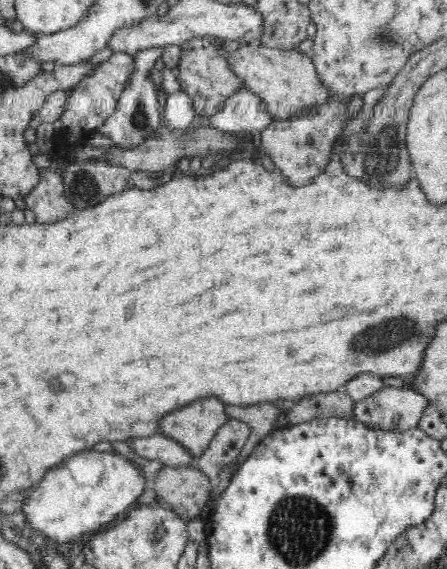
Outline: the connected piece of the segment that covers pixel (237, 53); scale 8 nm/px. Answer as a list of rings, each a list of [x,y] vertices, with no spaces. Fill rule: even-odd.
[[[243,43],[234,52],[229,52],[229,67],[245,79],[247,90],[263,98],[276,123],[287,121],[291,117],[315,114],[319,106],[325,106],[333,98],[331,89],[319,77],[312,58],[309,54],[297,50],[266,47],[259,43]]]

